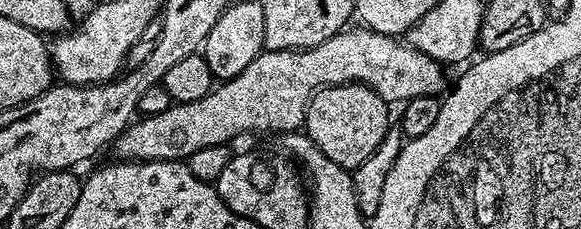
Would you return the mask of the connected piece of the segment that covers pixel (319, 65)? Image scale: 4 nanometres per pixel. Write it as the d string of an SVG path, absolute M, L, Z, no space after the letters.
M348 27L325 39L325 43L317 43L317 47L268 49L259 53L257 59L241 71L241 75L216 84L209 95L193 103L172 103L165 111L140 116L113 142L114 156L124 161L183 161L191 157L193 151L201 151L201 147L234 142L234 137L242 133L293 133L306 122L307 104L311 98L320 89L331 85L368 85L388 103L406 103L418 97L439 97L448 88L444 66L432 57L402 40L386 37L384 33L375 33L366 27L358 28Z

